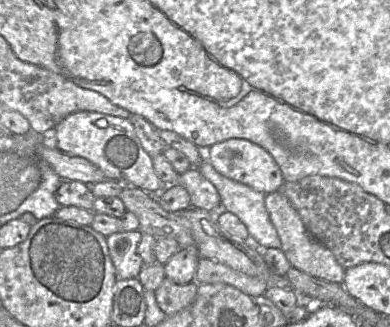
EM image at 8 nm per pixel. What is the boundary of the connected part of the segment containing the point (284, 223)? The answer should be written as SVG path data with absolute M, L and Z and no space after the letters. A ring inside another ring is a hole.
M282 191L265 194L265 207L280 238L281 250L292 267L310 276L343 284L345 269L338 263L333 253L308 232L299 214Z

